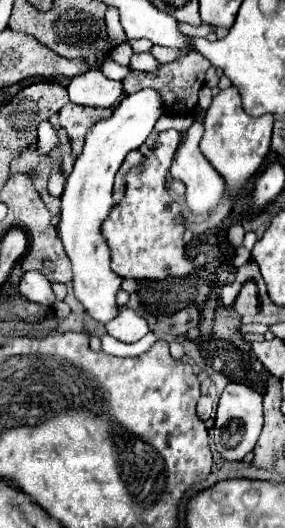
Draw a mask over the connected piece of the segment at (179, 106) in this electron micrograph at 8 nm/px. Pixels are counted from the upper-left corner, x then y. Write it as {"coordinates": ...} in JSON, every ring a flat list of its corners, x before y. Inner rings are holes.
{"coordinates":[[192,51,188,53,184,59,178,59,176,63,166,63,160,65,160,71,156,73,140,73,140,71,130,71,130,75,122,81,124,85,124,95,132,95,140,89,148,89,152,87,154,91,158,91,160,101,164,105,166,111,170,111,174,115,192,115,192,111,196,111,196,103,198,103,198,91,205,84,205,73,210,67,208,60,202,57,200,53],[188,111,188,113,186,113]]}

